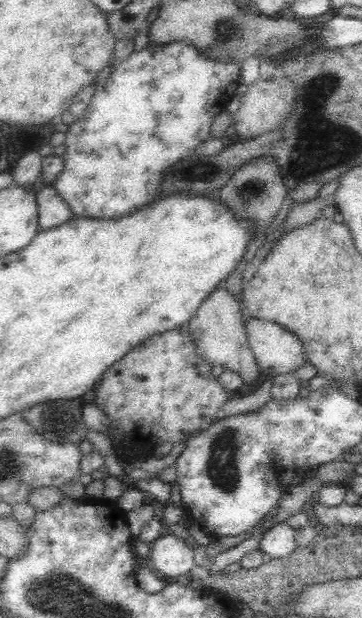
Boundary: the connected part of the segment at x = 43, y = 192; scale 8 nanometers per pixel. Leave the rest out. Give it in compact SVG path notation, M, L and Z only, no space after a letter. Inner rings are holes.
M45 185L35 196L40 231L57 227L73 218L68 204L56 194L52 185Z

